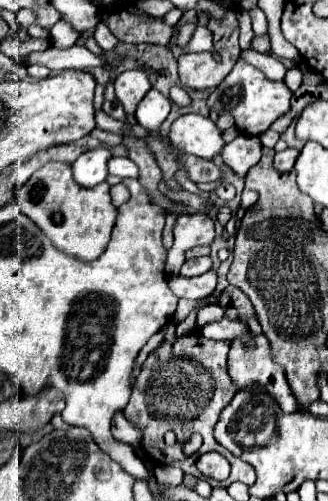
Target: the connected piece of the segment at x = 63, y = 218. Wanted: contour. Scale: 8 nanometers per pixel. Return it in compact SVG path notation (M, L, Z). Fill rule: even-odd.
M62 162L42 166L28 182L18 186L16 202L20 210L50 238L56 250L82 262L92 262L106 250L118 218L118 210L110 202L110 186L106 182L92 190L76 186L70 166Z

